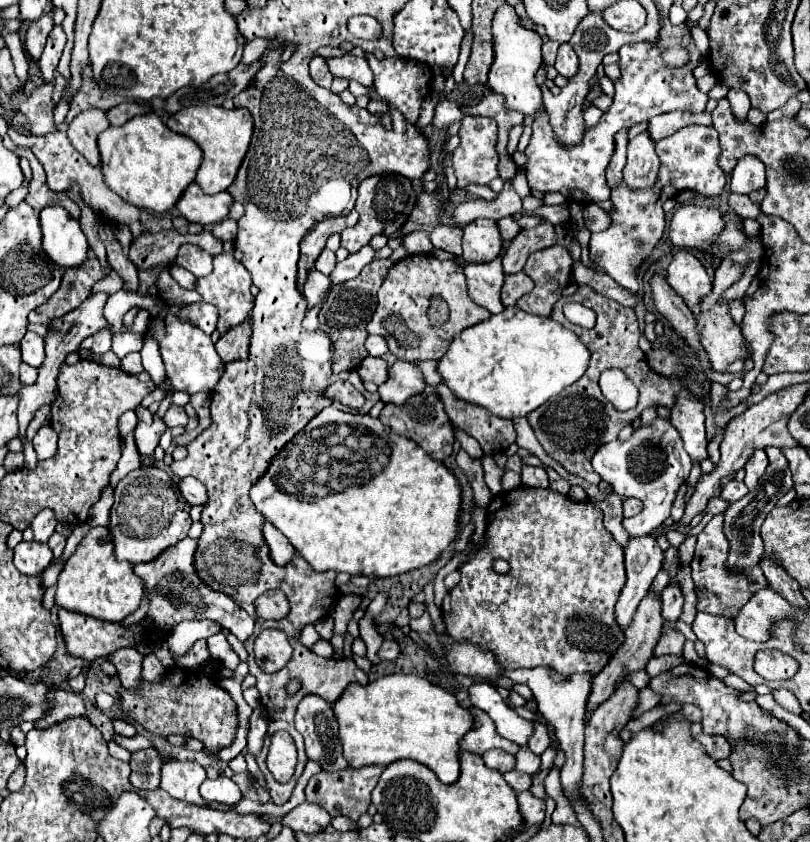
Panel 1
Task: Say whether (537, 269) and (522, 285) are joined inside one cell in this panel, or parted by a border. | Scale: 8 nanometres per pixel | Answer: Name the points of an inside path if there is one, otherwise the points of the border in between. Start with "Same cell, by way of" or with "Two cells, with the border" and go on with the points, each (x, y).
Two cells, with the border (517, 306), (517, 302), (524, 295), (529, 295), (532, 289), (534, 289), (532, 278), (523, 272)

